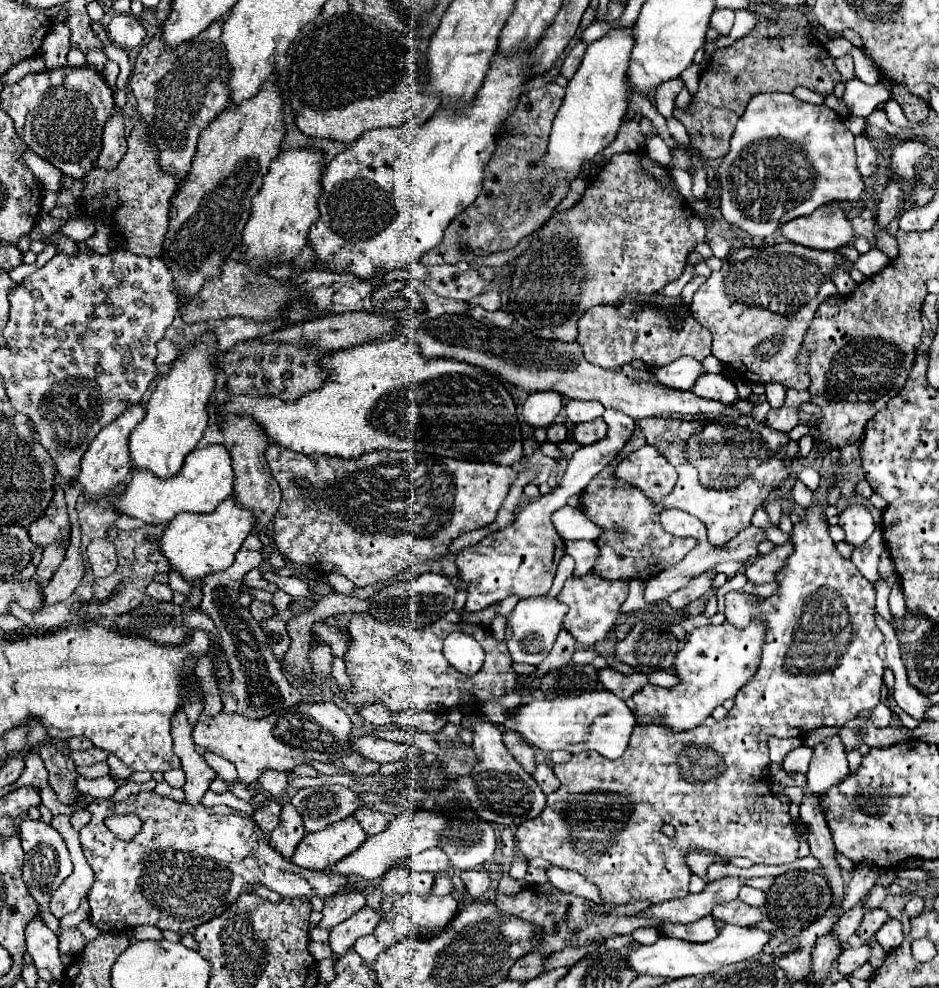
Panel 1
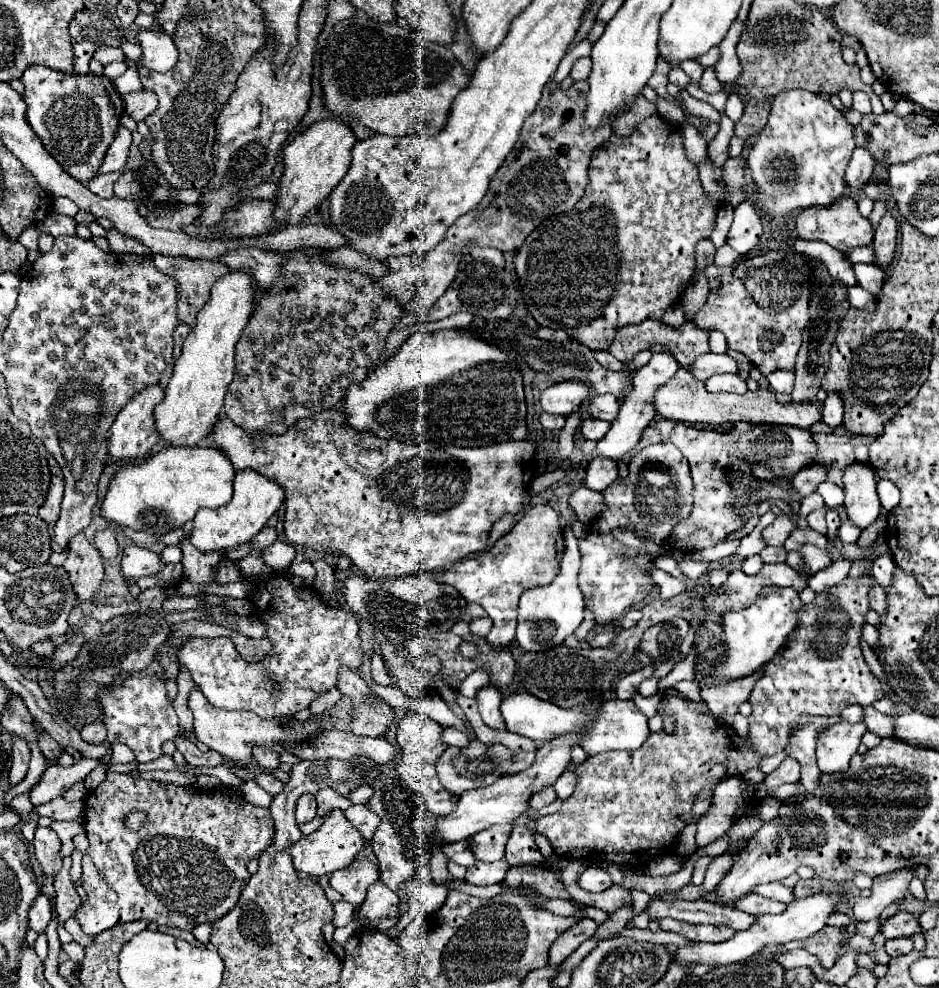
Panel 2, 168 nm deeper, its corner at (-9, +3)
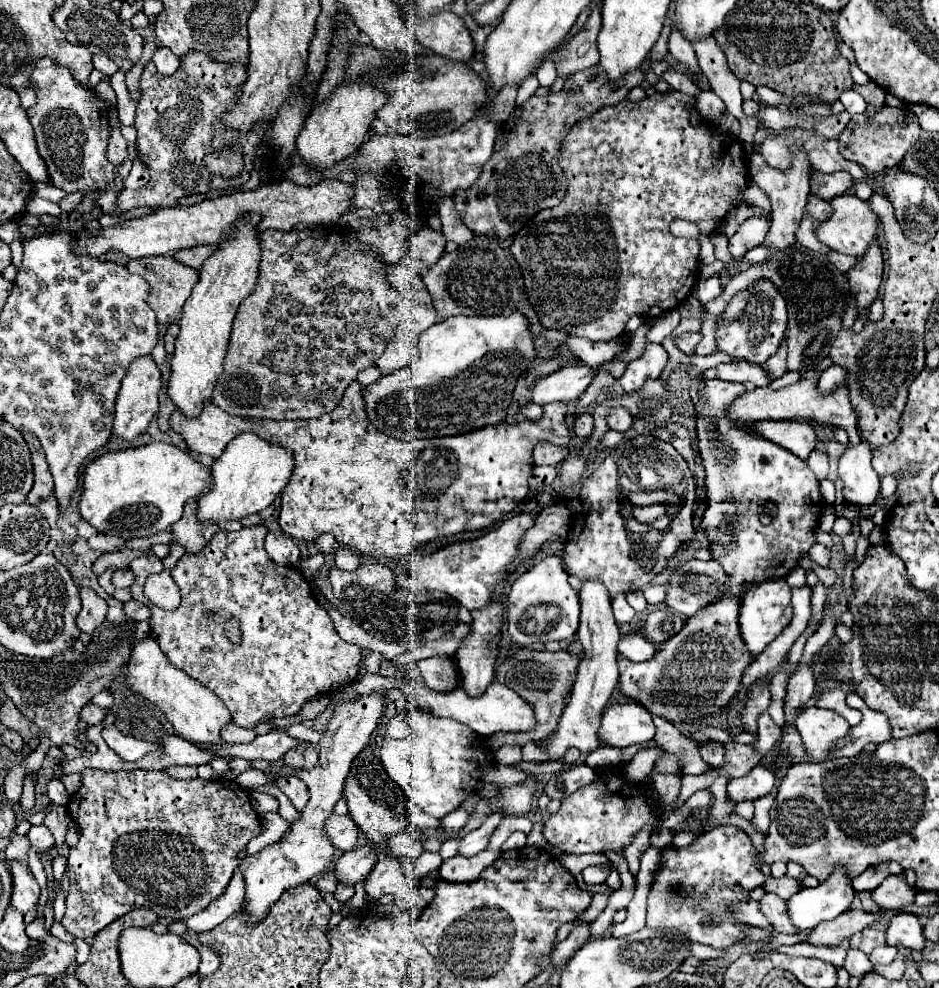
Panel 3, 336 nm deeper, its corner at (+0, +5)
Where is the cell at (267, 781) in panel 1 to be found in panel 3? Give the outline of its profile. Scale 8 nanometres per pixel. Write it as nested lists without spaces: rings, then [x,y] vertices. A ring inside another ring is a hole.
[[[227,725],[223,731],[221,731],[221,737],[225,743],[251,743],[257,733],[253,729],[243,729],[243,727],[237,727],[237,725]]]

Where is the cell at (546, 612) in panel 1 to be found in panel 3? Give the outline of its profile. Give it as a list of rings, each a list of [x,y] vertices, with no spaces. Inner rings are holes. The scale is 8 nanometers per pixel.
[[[547,555],[521,573],[507,593],[507,631],[517,645],[533,647],[547,641],[571,639],[579,627],[579,597],[569,585],[561,557]]]

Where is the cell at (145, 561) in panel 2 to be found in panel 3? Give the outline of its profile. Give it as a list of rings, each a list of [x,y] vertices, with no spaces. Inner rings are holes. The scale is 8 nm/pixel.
[[[251,527],[235,533],[219,531],[209,545],[203,547],[201,553],[191,555],[185,553],[177,565],[171,569],[173,581],[181,589],[181,605],[175,611],[165,611],[153,605],[143,595],[145,577],[151,573],[161,573],[163,565],[155,555],[141,555],[129,563],[129,569],[135,573],[135,583],[131,585],[133,599],[145,603],[151,609],[151,631],[161,647],[161,651],[169,657],[169,661],[185,671],[189,677],[197,679],[201,685],[211,689],[231,711],[235,725],[239,727],[255,727],[261,719],[275,717],[291,717],[301,711],[301,707],[321,695],[333,693],[355,681],[361,663],[361,649],[353,643],[343,641],[327,611],[317,603],[311,593],[305,577],[293,569],[273,563],[265,549],[263,539],[267,535],[267,527]],[[205,611],[213,611],[215,617],[205,617]],[[237,619],[241,631],[241,643],[235,645],[229,641],[225,633],[225,621]]]

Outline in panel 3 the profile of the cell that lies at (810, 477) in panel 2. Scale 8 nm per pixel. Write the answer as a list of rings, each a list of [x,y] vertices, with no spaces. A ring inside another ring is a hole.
[[[813,451],[807,459],[807,465],[813,469],[815,477],[817,479],[825,479],[827,477],[827,471],[829,471],[829,461],[827,461],[827,455],[821,453],[821,451]]]

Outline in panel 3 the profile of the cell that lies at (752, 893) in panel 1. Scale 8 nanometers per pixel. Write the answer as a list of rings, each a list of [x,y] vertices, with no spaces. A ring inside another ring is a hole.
[[[767,869],[767,885],[763,885],[763,891],[771,891],[775,895],[779,895],[781,899],[789,899],[795,891],[799,891],[801,883],[795,881],[795,879],[789,879],[789,877],[781,877],[781,879],[775,879],[771,875],[771,871]]]

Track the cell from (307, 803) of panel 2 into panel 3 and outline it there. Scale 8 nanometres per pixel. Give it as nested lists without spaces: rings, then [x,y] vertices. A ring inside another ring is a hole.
[[[291,775],[279,777],[277,787],[291,799],[291,803],[297,811],[303,811],[303,807],[309,801],[309,791],[307,791],[307,785],[299,777],[291,777]]]

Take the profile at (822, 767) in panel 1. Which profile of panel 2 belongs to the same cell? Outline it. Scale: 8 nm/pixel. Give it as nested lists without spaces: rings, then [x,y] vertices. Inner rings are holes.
[[[838,721],[820,731],[816,743],[816,759],[822,773],[838,773],[846,771],[850,759],[856,755],[862,735],[866,733],[866,725]]]

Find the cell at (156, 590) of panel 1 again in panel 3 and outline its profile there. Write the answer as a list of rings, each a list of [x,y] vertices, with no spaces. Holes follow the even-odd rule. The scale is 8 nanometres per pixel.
[[[135,599],[127,601],[123,609],[125,609],[125,615],[127,615],[129,619],[135,619],[135,621],[149,621],[149,617],[151,617],[149,609],[147,609],[143,603],[137,603]]]

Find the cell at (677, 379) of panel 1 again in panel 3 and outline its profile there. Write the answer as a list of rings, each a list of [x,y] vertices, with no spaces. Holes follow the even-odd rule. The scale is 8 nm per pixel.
[[[747,361],[739,363],[719,363],[713,369],[703,371],[705,379],[723,379],[723,381],[737,381],[737,383],[747,383],[753,381],[757,387],[767,387],[769,385],[769,377],[765,373],[763,367],[759,365],[751,365]]]

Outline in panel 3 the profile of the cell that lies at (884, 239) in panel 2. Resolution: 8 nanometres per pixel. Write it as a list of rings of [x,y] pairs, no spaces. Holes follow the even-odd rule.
[[[877,241],[869,245],[867,255],[859,257],[855,267],[851,267],[851,273],[847,273],[851,293],[855,295],[859,311],[871,305],[871,301],[877,297],[881,277],[883,277],[883,255]]]

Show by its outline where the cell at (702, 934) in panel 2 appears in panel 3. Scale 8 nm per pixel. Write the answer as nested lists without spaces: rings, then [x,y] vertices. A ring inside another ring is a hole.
[[[715,827],[701,833],[687,849],[665,849],[647,900],[647,927],[657,931],[673,929],[689,941],[715,949],[725,949],[741,941],[745,937],[743,925],[727,915],[723,908],[747,900],[748,892],[765,881],[761,869],[753,865],[753,853],[755,849],[749,835],[739,827]],[[671,889],[681,889],[685,897],[680,902],[667,903]]]

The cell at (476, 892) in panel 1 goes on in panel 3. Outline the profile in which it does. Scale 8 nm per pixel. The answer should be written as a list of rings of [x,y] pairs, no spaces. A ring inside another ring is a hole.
[[[481,851],[475,857],[451,857],[447,861],[443,861],[439,875],[443,881],[455,881],[455,883],[471,883],[477,881],[479,875],[483,873],[483,869],[487,869],[487,865],[493,865],[499,859],[501,851]]]

